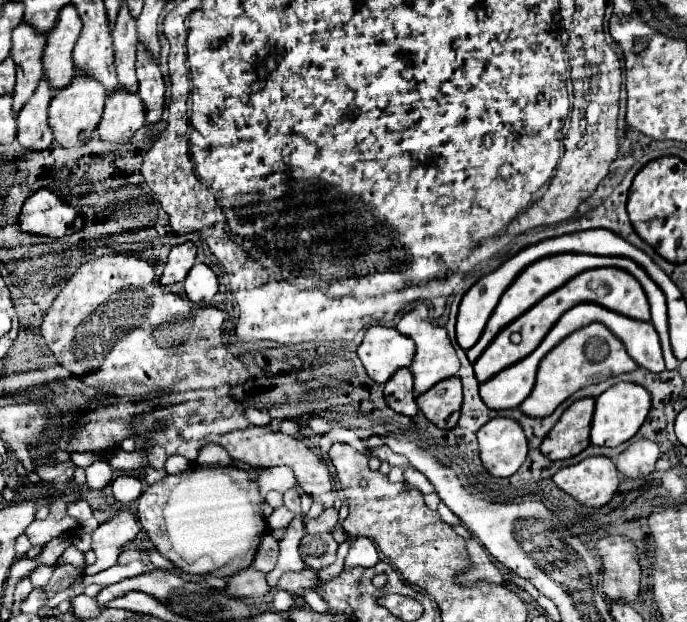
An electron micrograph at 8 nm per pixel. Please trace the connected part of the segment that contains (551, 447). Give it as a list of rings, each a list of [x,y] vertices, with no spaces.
[[[580,399],[572,403],[560,417],[560,421],[552,427],[546,439],[540,445],[540,451],[550,461],[570,459],[582,453],[588,447],[588,433],[592,423],[594,399]]]

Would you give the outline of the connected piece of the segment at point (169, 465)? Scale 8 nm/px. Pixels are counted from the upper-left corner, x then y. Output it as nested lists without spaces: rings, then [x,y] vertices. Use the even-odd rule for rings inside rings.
[[[170,455],[168,459],[166,459],[166,473],[170,473],[170,475],[174,475],[174,473],[178,473],[178,471],[186,471],[190,467],[190,461],[186,459],[186,457],[180,457],[180,455]]]

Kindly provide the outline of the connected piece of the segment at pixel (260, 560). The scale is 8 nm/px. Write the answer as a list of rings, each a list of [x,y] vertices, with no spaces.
[[[266,533],[262,537],[262,545],[258,549],[258,555],[256,555],[252,567],[268,573],[276,567],[276,561],[278,561],[278,541],[270,533]]]

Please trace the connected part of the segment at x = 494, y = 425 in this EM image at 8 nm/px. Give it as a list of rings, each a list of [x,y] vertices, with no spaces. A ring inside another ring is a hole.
[[[496,417],[480,427],[478,449],[480,461],[492,477],[510,477],[524,463],[528,441],[514,419]]]

